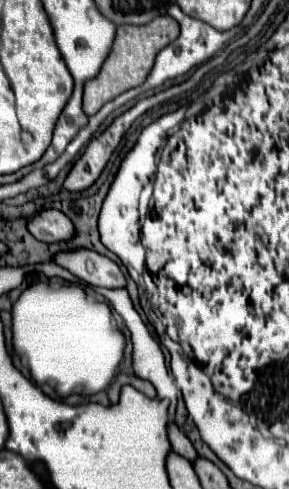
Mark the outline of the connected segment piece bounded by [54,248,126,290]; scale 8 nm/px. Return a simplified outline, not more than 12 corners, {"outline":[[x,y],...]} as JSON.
{"outline":[[92,250],[60,252],[56,264],[92,286],[126,288],[120,266]]}

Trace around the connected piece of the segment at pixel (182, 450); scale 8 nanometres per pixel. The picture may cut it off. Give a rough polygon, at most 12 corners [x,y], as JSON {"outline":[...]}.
{"outline":[[172,424],[170,438],[176,454],[190,462],[198,458],[192,442]]}

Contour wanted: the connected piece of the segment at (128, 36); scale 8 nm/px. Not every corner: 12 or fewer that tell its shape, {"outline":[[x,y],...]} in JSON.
{"outline":[[170,16],[120,26],[84,112],[144,84],[156,54],[180,36]]}

